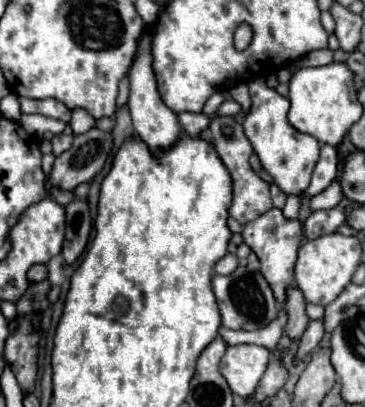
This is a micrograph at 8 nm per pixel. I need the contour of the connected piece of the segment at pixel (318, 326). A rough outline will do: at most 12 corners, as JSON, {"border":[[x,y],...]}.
{"border":[[312,320],[300,338],[294,364],[318,346],[324,334],[320,320]]}

